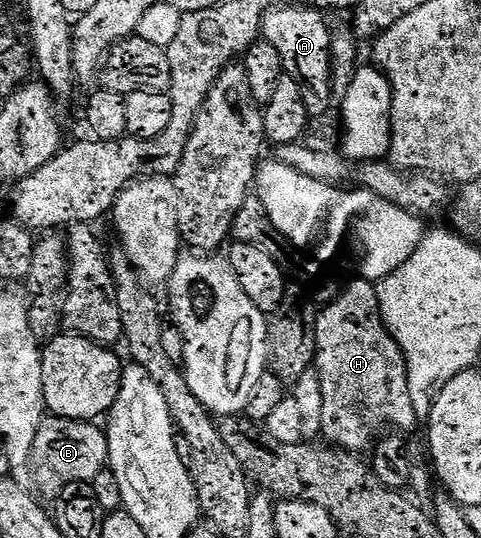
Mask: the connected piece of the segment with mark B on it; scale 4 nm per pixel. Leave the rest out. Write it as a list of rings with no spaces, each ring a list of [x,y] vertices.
[[[46,418],[35,433],[33,446],[33,483],[50,501],[56,501],[71,485],[94,482],[93,478],[106,470],[109,462],[109,437],[93,421]]]

